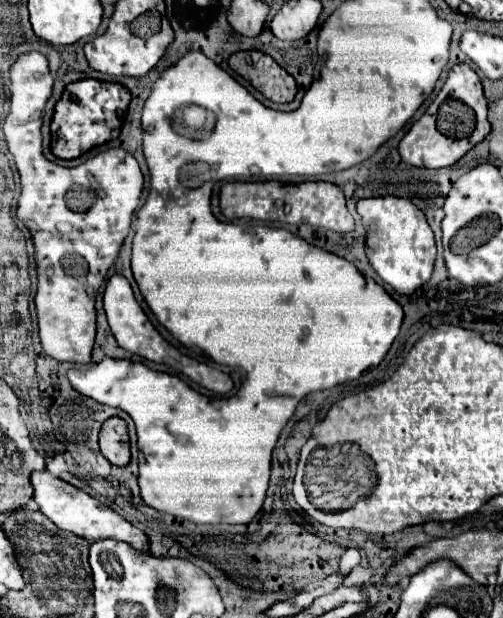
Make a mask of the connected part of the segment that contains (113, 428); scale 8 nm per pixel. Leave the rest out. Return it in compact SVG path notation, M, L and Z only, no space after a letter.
M112 417L100 429L100 451L116 467L126 467L130 461L130 441L126 421Z

